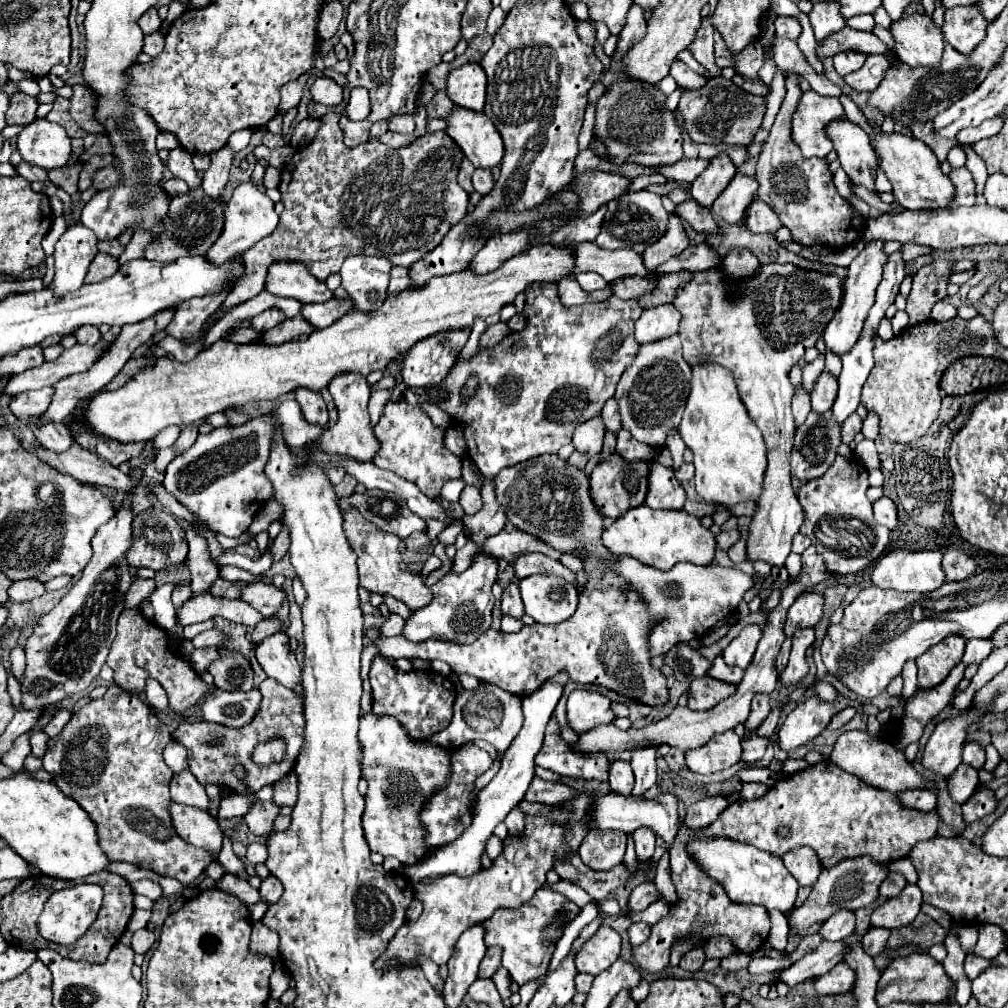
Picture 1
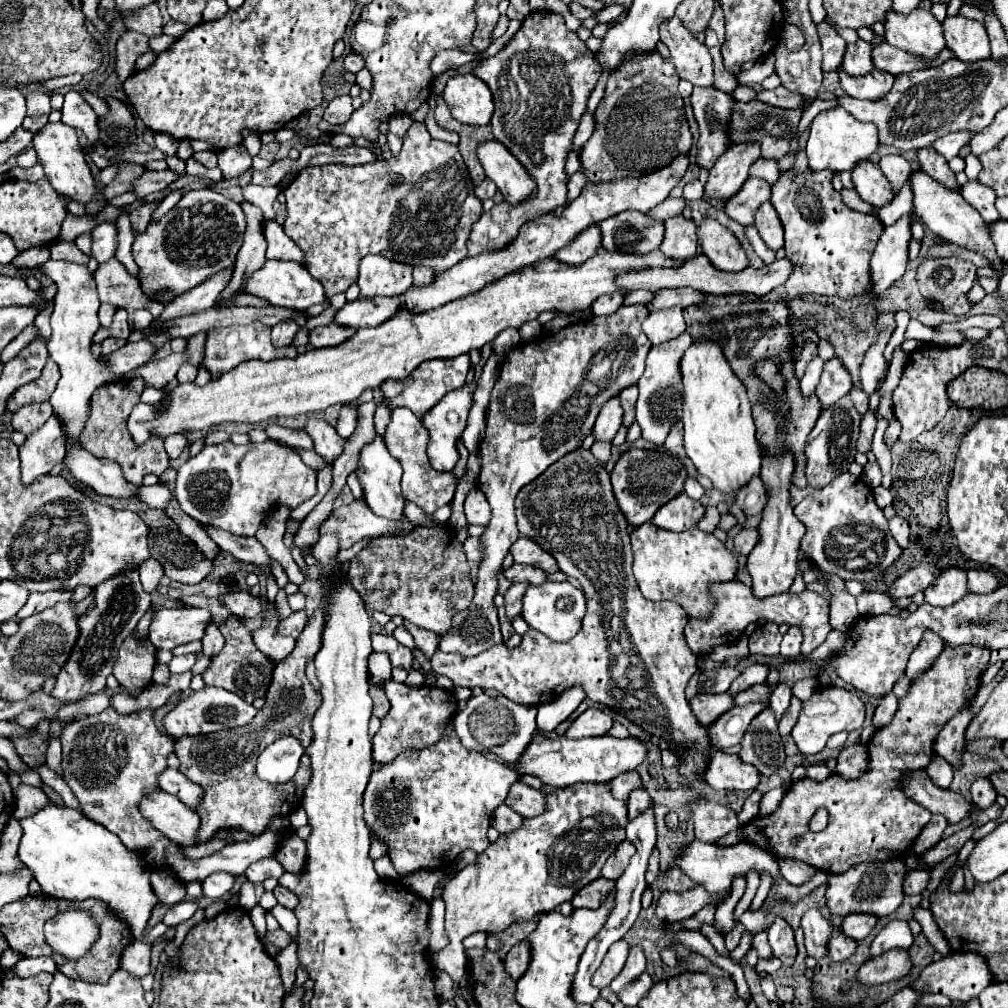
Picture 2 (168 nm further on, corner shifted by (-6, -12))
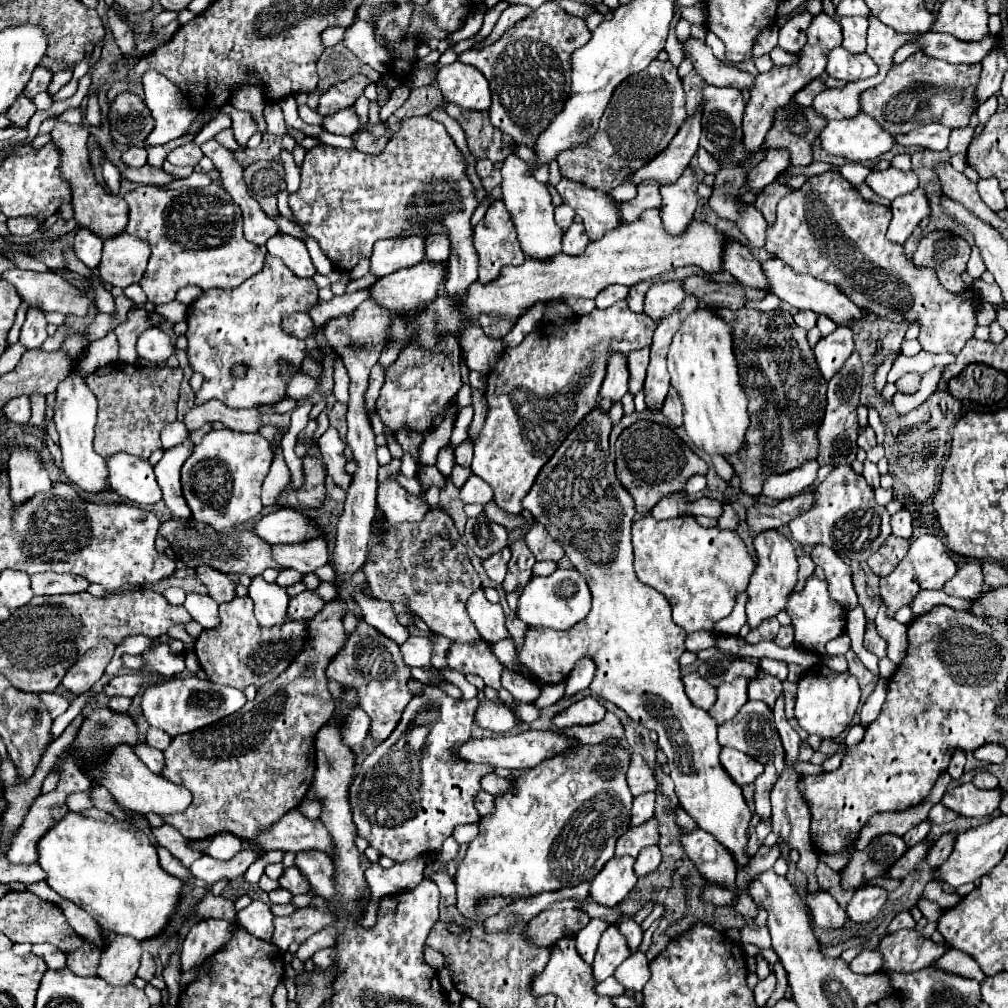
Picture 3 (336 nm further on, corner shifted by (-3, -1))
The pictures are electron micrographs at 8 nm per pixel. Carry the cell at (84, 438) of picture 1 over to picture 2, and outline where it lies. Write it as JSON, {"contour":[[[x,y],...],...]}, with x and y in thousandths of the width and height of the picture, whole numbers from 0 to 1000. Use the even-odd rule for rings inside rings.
{"contour":[[[118,376],[116,380],[112,378],[108,382],[98,384],[90,394],[90,412],[84,422],[84,430],[80,432],[80,439],[88,449],[92,449],[94,453],[100,453],[100,455],[116,457],[122,463],[126,477],[130,477],[134,481],[140,481],[140,477],[146,469],[160,471],[168,463],[168,453],[162,445],[162,436],[150,434],[144,441],[136,441],[126,426],[126,414],[130,410],[130,404],[134,404],[138,400],[142,386],[144,386],[142,376],[130,376],[130,378]]]}

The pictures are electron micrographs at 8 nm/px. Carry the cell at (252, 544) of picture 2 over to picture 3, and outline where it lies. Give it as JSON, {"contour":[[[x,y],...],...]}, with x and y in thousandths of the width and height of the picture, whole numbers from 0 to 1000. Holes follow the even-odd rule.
{"contour":[[[313,534],[302,540],[270,542],[270,554],[278,563],[292,563],[304,569],[325,560],[325,540],[321,534]]]}

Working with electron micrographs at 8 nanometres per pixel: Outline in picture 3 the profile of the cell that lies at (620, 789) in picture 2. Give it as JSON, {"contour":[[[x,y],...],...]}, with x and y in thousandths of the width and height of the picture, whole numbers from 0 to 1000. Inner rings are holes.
{"contour":[[[635,748],[625,750],[625,760],[621,766],[621,776],[625,780],[627,790],[635,790],[639,786],[647,786],[651,782],[649,766],[643,762],[639,752]]]}

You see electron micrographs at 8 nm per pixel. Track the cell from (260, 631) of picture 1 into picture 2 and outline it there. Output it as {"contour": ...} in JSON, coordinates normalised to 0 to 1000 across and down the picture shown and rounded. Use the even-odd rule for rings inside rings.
{"contour":[[[293,606],[293,608],[289,608],[285,614],[279,614],[277,628],[279,628],[279,630],[289,630],[291,634],[295,634],[297,628],[299,628],[299,624],[303,622],[303,616],[307,616],[305,608],[303,608],[303,606]]]}

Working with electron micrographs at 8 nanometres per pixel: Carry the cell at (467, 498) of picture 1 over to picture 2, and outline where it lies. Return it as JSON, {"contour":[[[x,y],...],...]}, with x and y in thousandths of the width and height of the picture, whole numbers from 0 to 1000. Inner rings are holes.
{"contour":[[[469,483],[461,495],[461,511],[463,511],[463,519],[467,521],[483,521],[487,515],[487,503],[481,495],[481,491],[477,489],[477,485]]]}

